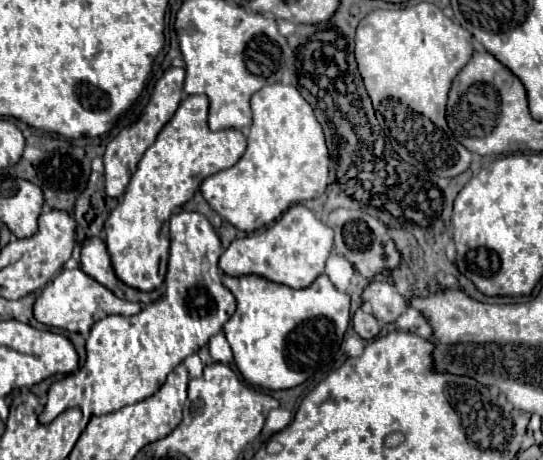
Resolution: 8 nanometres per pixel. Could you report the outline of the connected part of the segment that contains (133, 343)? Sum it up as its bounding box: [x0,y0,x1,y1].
[39,210,235,424]

